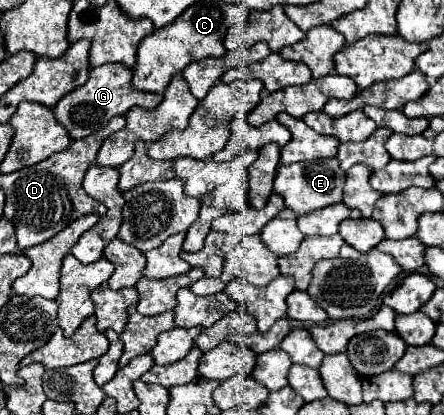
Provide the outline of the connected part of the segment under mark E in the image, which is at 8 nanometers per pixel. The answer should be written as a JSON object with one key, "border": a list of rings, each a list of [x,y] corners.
{"border":[[[333,157],[333,159],[317,159],[317,161],[303,161],[287,167],[283,165],[277,167],[273,191],[285,199],[285,207],[289,207],[297,215],[305,215],[309,211],[341,203],[343,183],[345,183],[345,173],[339,169],[339,161]]]}

